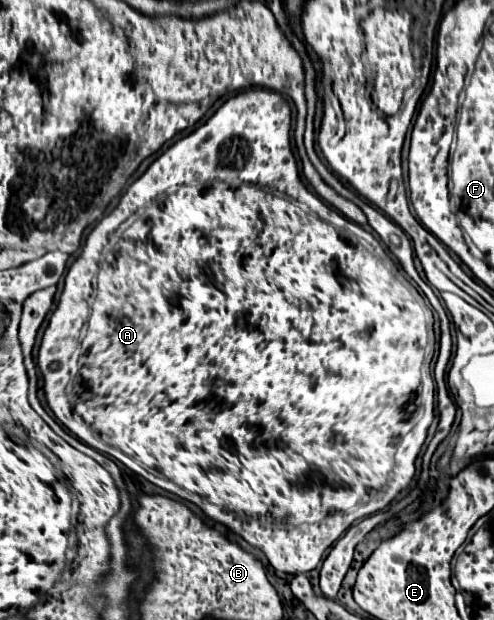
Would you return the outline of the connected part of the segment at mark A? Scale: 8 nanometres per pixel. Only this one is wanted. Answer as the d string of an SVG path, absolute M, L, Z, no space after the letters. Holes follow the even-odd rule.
M247 89L247 91L241 91L235 97L227 99L201 127L197 127L193 133L189 133L187 137L183 137L177 143L173 143L163 155L159 155L147 167L147 171L141 177L135 179L129 185L127 185L127 180L120 195L117 195L120 196L118 205L110 213L106 214L97 223L97 227L89 233L81 255L69 267L59 305L57 305L57 309L53 311L53 315L49 319L49 327L45 329L45 335L43 335L36 360L38 370L41 371L41 375L45 379L45 387L43 389L45 389L45 397L47 397L49 409L55 413L59 423L65 425L77 439L81 439L83 443L91 445L93 449L97 449L97 451L101 451L105 455L115 457L117 461L127 465L133 473L145 477L153 485L161 487L161 489L165 489L165 491L169 491L169 493L173 493L173 495L177 495L177 497L181 497L185 501L193 501L197 507L203 509L203 513L207 517L211 517L217 523L223 523L233 533L241 535L249 545L261 549L265 553L269 565L275 571L287 573L287 575L297 575L297 573L307 573L311 569L317 569L323 563L327 549L357 519L363 519L363 517L367 517L371 513L383 511L409 485L411 477L415 475L415 459L417 459L417 455L419 455L419 451L421 451L421 447L425 443L427 429L429 429L429 425L433 421L435 382L430 370L430 363L434 355L436 340L433 330L433 313L426 297L413 287L405 275L402 275L397 263L387 254L387 250L381 242L370 232L361 229L357 223L347 221L342 214L324 203L316 194L311 193L303 185L303 181L299 179L297 161L295 161L293 151L291 151L289 131L291 131L291 109L289 109L289 103L283 99L283 95L277 93L277 91L271 91L271 89ZM79 375L83 377L83 391L78 394L77 390L81 386L82 380ZM87 425L91 425L91 429L95 429L99 435L93 433Z

